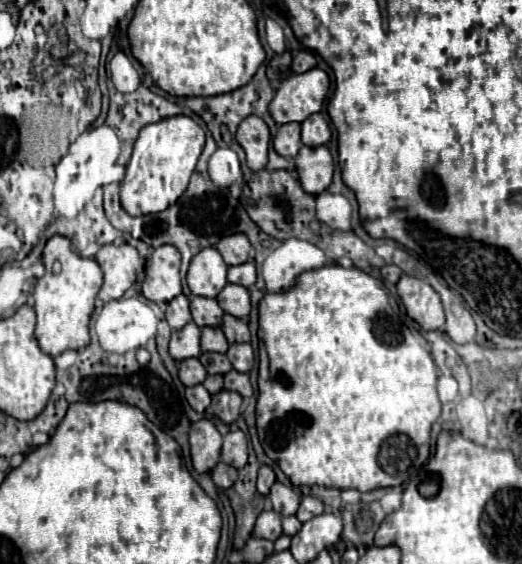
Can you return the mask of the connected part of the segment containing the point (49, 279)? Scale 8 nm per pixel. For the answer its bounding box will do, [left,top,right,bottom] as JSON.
[33,237,103,357]

